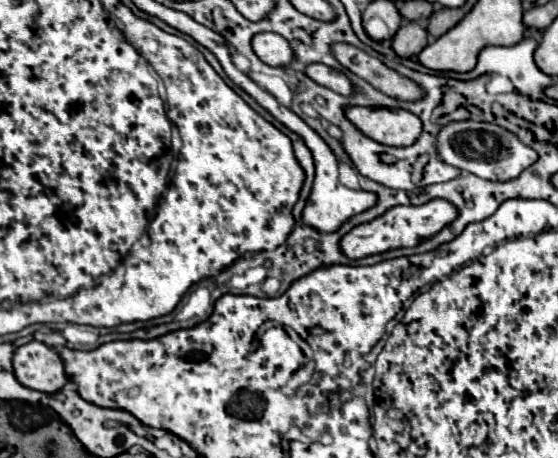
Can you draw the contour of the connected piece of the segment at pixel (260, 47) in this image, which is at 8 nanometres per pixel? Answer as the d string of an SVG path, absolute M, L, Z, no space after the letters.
M260 32L252 38L252 50L254 54L268 66L282 66L292 64L294 54L290 52L290 44L274 32Z

